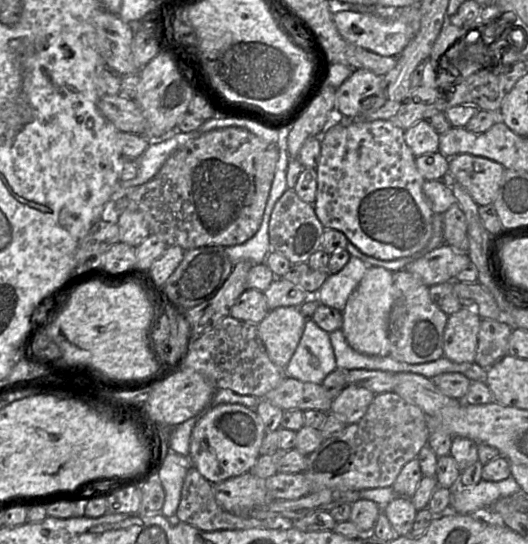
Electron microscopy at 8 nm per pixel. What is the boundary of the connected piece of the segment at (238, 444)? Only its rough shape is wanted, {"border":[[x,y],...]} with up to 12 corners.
{"border":[[219,404],[189,458],[218,484],[251,470],[265,434],[254,409]]}

